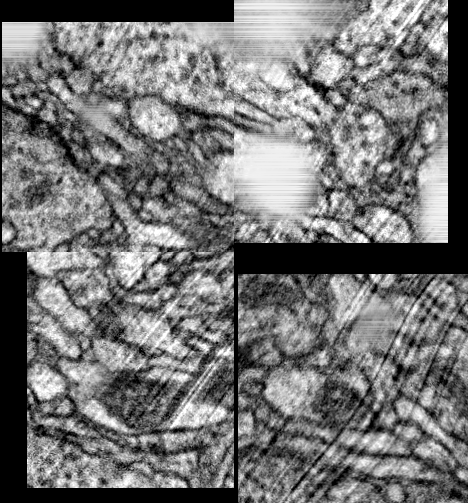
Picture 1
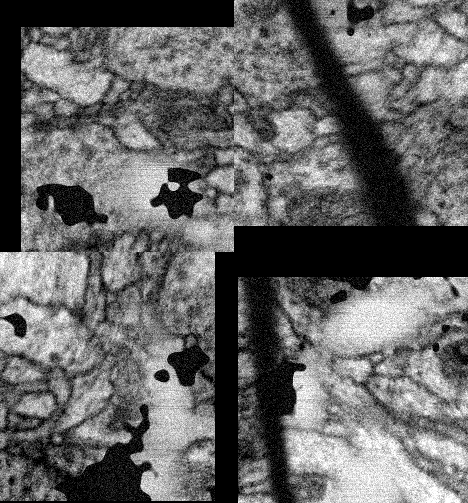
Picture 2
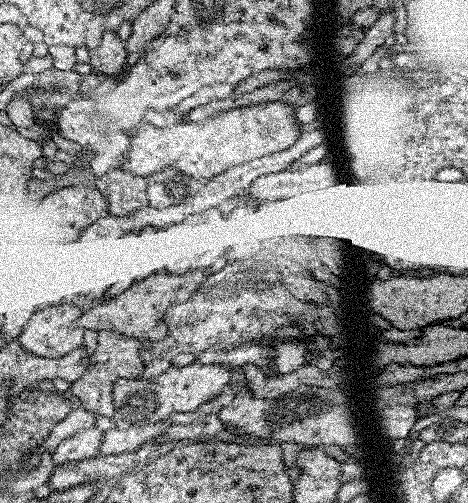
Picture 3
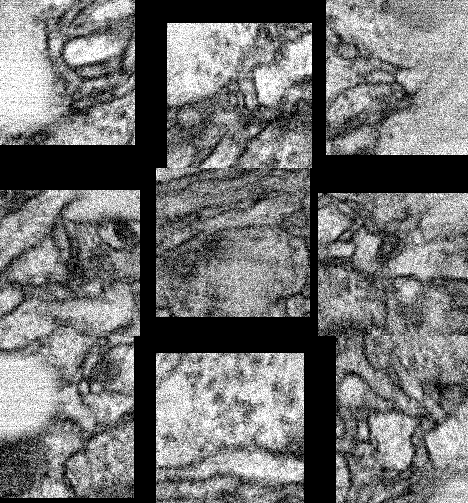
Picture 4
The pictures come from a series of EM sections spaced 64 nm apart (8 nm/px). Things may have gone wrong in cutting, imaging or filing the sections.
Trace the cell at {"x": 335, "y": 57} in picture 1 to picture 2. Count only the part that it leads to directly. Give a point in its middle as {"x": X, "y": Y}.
{"x": 356, "y": 370}

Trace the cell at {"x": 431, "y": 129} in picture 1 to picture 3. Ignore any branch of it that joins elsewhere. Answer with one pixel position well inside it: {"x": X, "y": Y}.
{"x": 20, "y": 111}

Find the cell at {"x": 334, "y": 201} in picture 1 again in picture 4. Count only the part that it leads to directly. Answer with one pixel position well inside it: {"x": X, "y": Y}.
{"x": 92, "y": 257}

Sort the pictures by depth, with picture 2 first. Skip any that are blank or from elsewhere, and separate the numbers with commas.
2, 4, 3, 1

